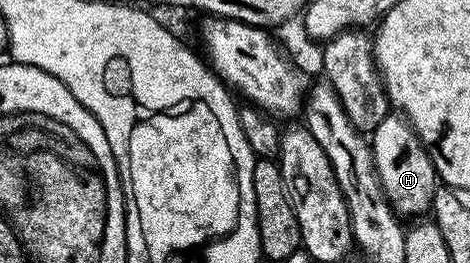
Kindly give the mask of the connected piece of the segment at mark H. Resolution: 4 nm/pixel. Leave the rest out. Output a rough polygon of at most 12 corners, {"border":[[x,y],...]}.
{"border":[[391,111],[369,134],[391,210],[419,219],[435,203],[433,159]]}

